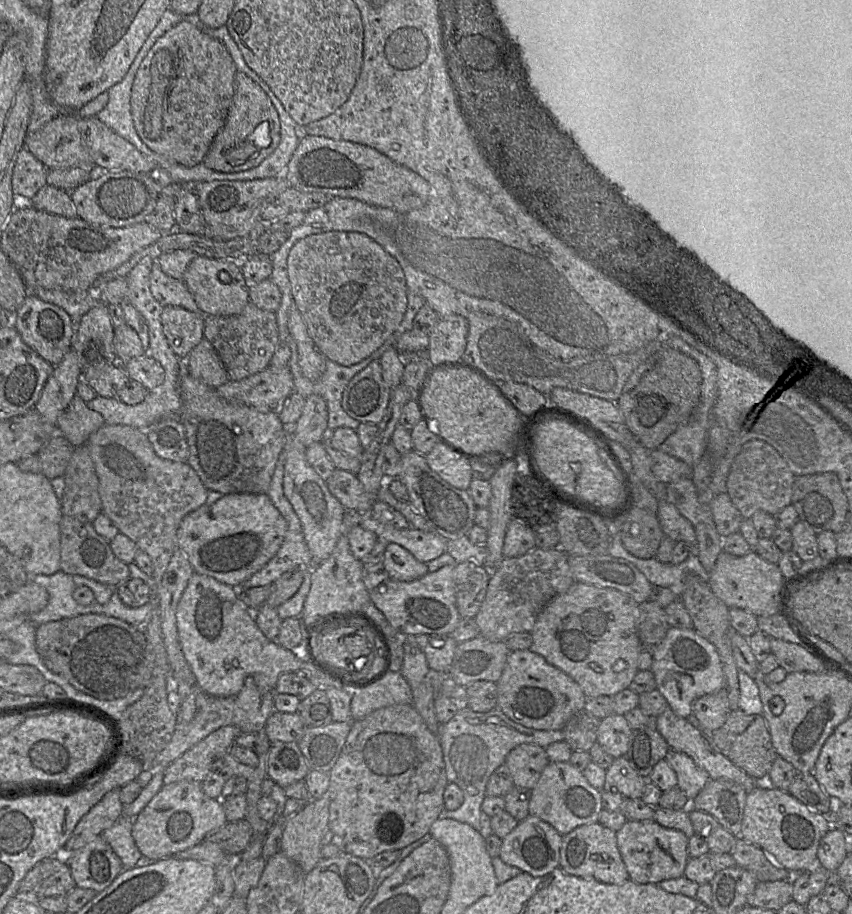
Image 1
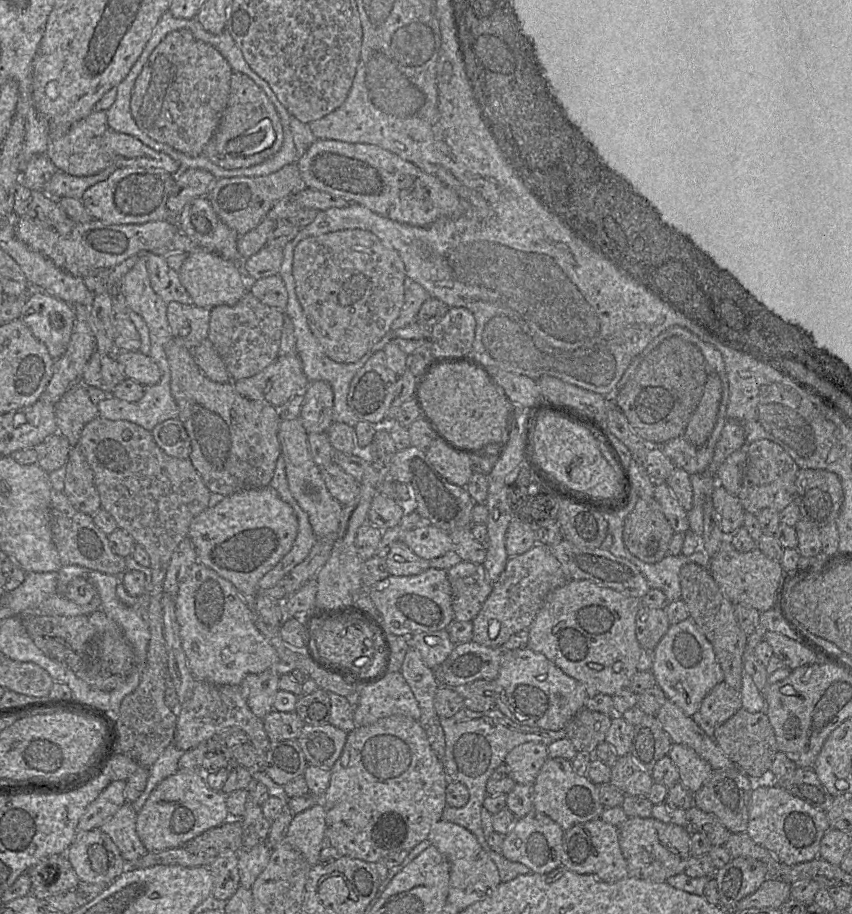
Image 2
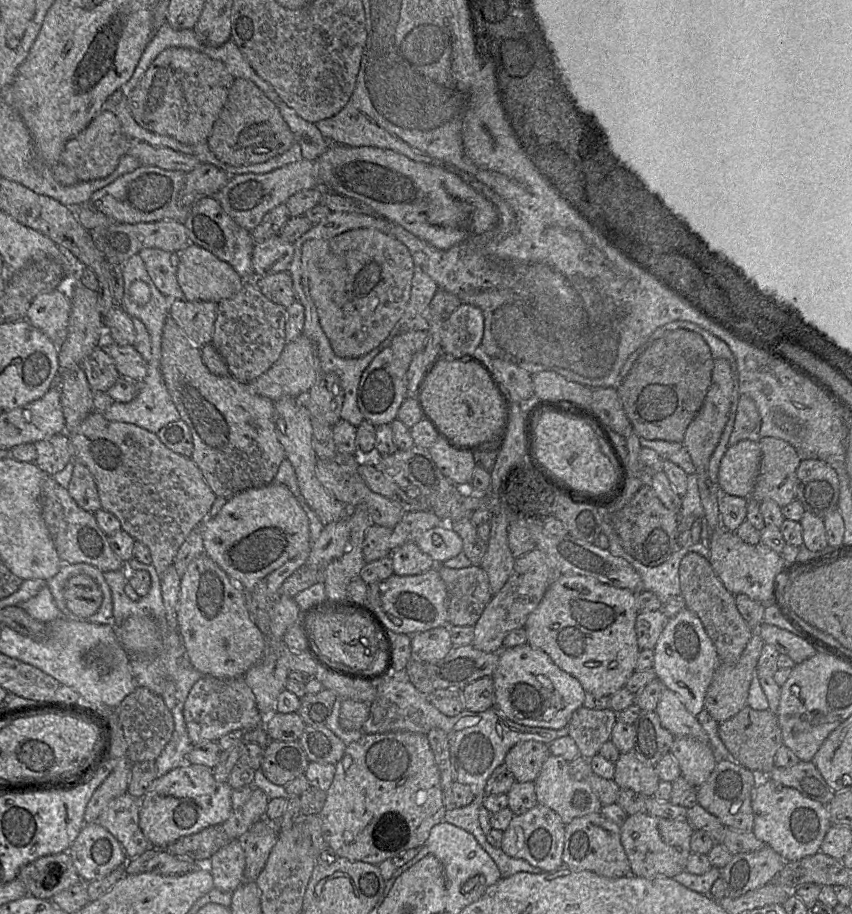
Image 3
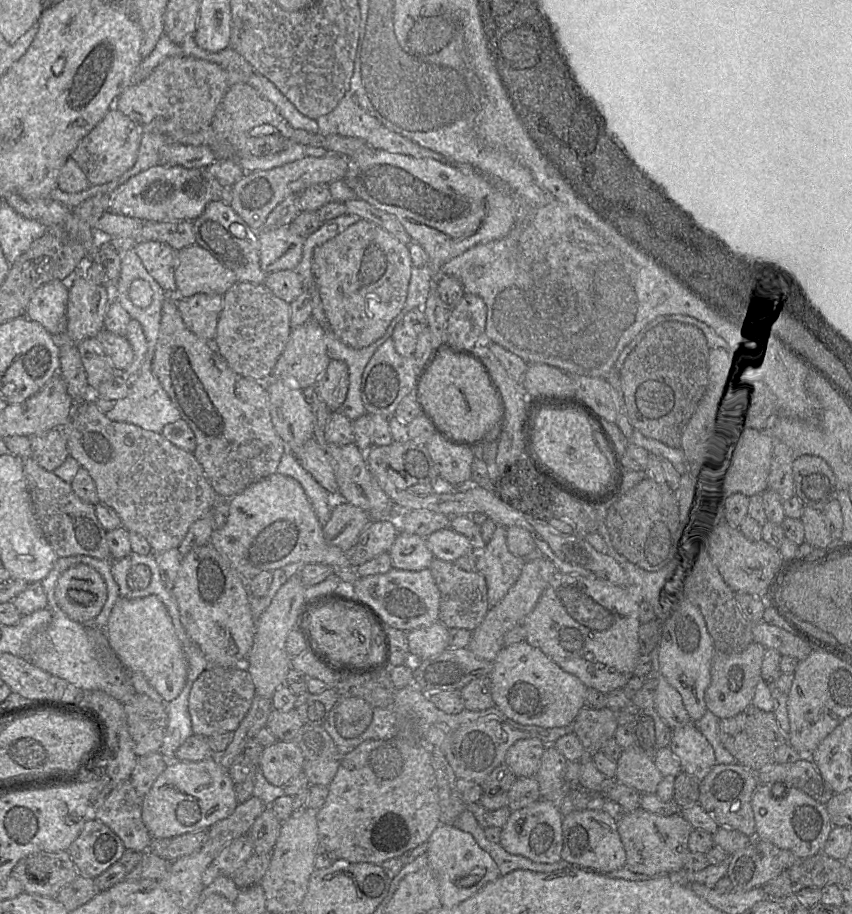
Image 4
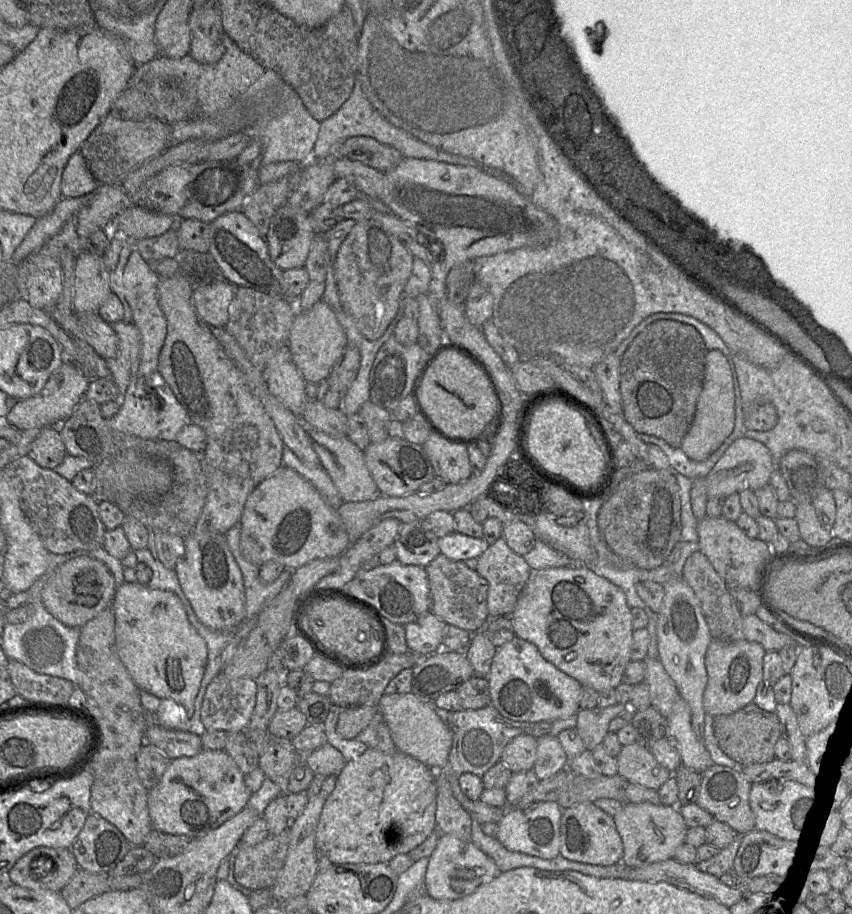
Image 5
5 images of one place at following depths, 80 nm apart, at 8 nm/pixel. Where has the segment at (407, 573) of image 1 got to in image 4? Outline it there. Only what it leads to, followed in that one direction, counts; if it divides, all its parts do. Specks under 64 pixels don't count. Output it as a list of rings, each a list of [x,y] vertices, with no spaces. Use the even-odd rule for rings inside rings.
[[[399,531],[389,550],[392,567],[406,571],[429,569],[434,558],[426,537]]]

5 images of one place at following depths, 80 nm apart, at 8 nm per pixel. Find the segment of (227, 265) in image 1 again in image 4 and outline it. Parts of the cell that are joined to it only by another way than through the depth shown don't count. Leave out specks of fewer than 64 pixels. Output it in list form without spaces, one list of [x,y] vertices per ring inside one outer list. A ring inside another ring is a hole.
[[[194,244],[175,254],[175,283],[179,297],[197,293],[224,295],[237,278],[207,250]]]

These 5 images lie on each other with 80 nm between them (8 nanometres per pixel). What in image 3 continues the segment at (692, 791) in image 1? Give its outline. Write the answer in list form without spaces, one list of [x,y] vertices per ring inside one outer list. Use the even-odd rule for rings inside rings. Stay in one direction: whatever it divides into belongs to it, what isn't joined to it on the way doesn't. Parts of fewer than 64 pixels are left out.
[[[675,737],[670,754],[677,761],[681,775],[696,788],[706,781],[718,761],[709,743],[692,737]]]

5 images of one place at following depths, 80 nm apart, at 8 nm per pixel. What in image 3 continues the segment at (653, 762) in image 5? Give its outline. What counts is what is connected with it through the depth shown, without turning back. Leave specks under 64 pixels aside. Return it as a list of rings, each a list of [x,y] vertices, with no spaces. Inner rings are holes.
[[[632,751],[620,753],[614,764],[613,780],[620,789],[630,789],[647,797],[653,796],[660,782],[655,766],[643,763]]]

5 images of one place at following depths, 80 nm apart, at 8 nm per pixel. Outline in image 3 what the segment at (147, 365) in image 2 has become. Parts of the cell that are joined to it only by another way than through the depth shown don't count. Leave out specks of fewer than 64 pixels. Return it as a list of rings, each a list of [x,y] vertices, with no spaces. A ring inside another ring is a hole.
[[[105,340],[101,347],[111,356],[120,376],[133,382],[141,381],[147,372],[147,362],[131,345],[119,345]]]

